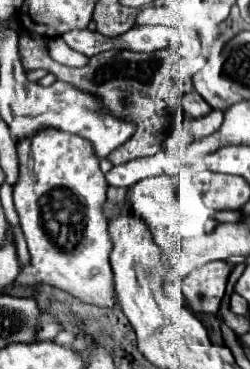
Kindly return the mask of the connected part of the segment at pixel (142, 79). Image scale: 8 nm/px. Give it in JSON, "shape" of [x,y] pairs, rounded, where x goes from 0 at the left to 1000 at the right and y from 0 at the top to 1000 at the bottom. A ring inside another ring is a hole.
{"shape":[[[96,87],[80,98],[80,152],[104,190],[184,184],[200,190],[224,217],[272,222],[304,233],[320,249],[352,249],[384,260],[392,271],[416,271],[416,293],[448,304],[448,314],[512,314],[528,336],[544,336],[544,358],[528,379],[496,385],[480,401],[448,407],[432,417],[432,434],[448,450],[520,439],[536,428],[608,423],[640,407],[648,385],[672,369],[688,314],[704,293],[720,293],[720,244],[696,222],[696,190],[688,190],[688,146],[672,136],[608,141],[608,146],[552,146],[552,141],[408,141],[392,152],[368,152],[352,179],[336,184],[272,184],[232,168],[216,168],[184,136],[184,108],[152,92]],[[496,298],[496,304],[488,304]]]}

